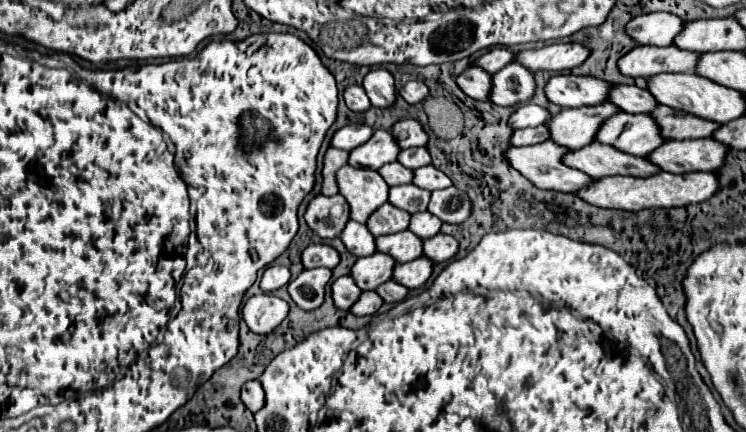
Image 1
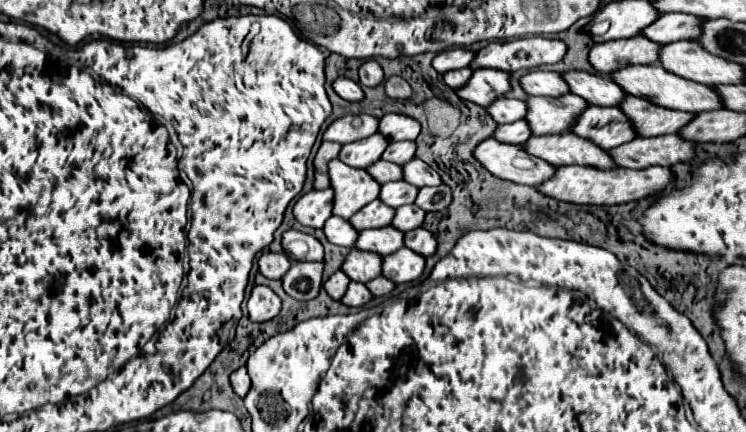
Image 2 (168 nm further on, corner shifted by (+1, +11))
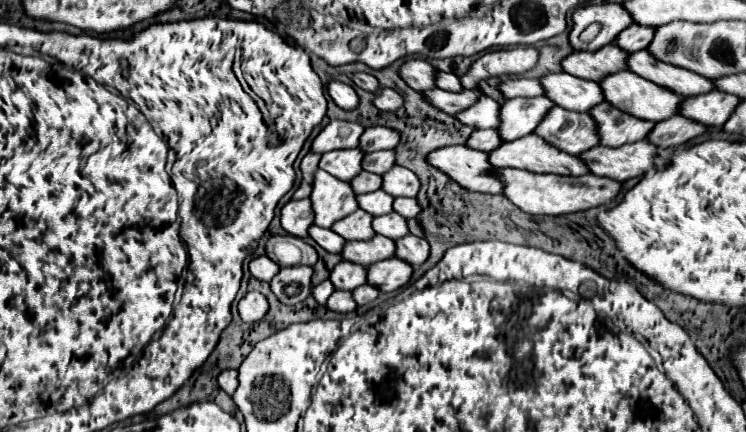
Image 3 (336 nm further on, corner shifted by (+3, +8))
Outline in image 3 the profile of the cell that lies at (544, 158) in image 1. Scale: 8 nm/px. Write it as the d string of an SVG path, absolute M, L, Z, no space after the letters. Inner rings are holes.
M444 146L426 156L426 162L444 172L450 180L470 192L500 194L500 184L488 176L492 172L486 152L468 146Z

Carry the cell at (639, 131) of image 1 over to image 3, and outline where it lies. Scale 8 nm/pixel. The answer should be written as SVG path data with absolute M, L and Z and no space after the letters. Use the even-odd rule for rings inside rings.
M558 106L548 110L548 114L536 126L534 134L546 140L550 146L560 148L562 152L568 152L572 156L598 146L592 118L588 114L570 112Z

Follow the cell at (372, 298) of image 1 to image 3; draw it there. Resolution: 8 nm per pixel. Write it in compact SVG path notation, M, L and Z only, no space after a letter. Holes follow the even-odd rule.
M332 292L326 302L326 308L334 312L352 312L356 308L356 302L352 300L350 292Z

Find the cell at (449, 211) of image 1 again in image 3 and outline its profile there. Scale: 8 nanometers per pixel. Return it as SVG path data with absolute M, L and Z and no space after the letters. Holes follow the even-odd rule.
M396 198L392 202L392 210L408 220L408 218L414 218L416 212L420 212L420 206L416 204L416 198Z

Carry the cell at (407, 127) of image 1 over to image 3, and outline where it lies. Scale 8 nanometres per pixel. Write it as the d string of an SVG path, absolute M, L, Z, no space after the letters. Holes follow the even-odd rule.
M366 128L360 136L358 148L362 152L374 152L374 150L392 150L398 144L398 132L392 132L392 128Z

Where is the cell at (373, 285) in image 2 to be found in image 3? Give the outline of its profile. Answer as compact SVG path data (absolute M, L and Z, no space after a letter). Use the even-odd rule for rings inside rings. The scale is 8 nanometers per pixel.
M362 284L360 288L352 290L352 298L354 298L354 302L356 302L358 306L376 300L376 296L378 296L378 290L376 290L374 286L370 286L370 284Z

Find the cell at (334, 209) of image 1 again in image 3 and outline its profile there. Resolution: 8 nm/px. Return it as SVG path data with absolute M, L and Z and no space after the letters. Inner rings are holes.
M290 200L282 206L280 210L280 226L296 236L296 238L306 238L308 236L308 226L312 224L312 208L306 200Z

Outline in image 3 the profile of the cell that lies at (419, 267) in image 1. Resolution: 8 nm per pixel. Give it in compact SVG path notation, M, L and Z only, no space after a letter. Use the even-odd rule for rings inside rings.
M394 258L376 262L366 268L366 282L376 286L380 292L394 292L408 284L412 276L412 266Z

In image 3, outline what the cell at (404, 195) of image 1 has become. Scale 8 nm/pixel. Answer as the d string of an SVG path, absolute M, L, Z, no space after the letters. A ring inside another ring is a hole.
M368 192L364 196L356 196L358 208L368 212L370 216L382 216L382 214L390 214L392 212L392 196L388 196L386 192Z

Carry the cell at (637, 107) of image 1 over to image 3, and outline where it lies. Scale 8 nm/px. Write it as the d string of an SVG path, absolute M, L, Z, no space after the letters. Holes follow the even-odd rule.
M566 72L542 76L538 82L544 88L544 96L566 110L588 112L588 108L604 102L604 96L600 96L600 86L596 82L580 80Z

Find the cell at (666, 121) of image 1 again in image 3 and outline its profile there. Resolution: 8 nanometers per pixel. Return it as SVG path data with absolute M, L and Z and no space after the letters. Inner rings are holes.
M596 104L588 110L596 124L596 132L602 146L622 146L628 142L644 140L652 130L652 122L636 120L634 116L624 116L618 108L608 108L608 104Z

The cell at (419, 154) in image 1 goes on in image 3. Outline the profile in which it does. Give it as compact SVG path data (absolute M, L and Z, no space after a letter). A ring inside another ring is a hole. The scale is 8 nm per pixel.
M380 150L380 152L370 152L362 158L362 170L374 172L374 174L384 174L394 166L394 156L392 150Z

